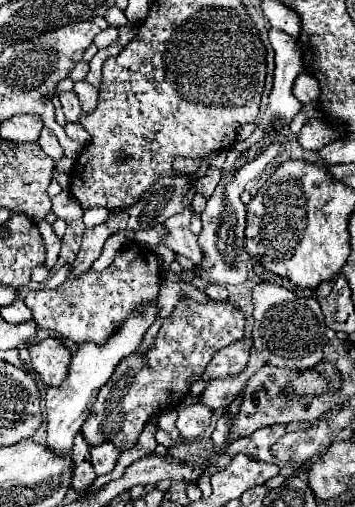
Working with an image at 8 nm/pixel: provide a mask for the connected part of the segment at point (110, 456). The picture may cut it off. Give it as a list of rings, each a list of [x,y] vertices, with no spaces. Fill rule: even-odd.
[[[103,443],[99,447],[91,447],[91,463],[93,463],[93,469],[97,475],[103,475],[103,473],[109,473],[115,463],[117,463],[117,457],[119,457],[119,449],[113,447],[111,443]]]

